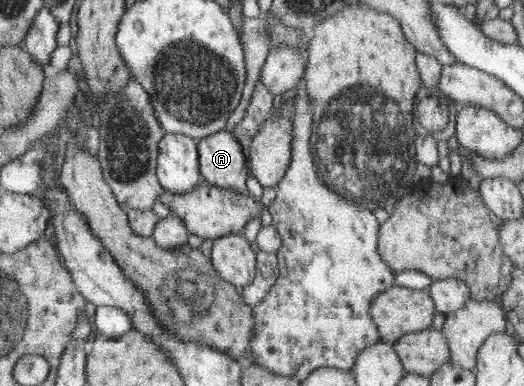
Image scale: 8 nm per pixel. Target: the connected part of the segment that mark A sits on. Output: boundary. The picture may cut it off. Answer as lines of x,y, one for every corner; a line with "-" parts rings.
225,130
199,141
201,174
209,184
249,194
247,159
241,141

